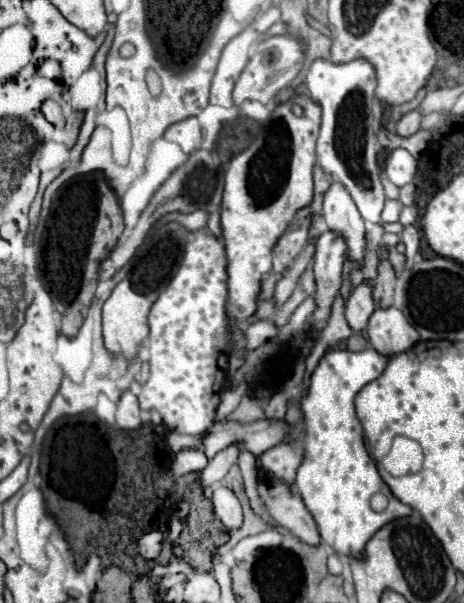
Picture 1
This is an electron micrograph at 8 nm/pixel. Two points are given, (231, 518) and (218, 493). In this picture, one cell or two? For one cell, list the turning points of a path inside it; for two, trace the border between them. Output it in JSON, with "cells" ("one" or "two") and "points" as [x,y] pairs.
{"cells":"one","points":[[227,506]]}

